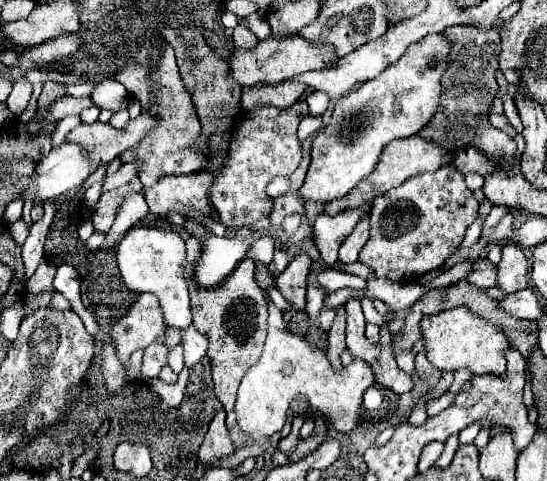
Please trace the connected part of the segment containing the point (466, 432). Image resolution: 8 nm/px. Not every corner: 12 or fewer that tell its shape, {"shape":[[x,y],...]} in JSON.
{"shape":[[478,424],[464,428],[458,436],[458,446],[472,444],[478,432]]}

